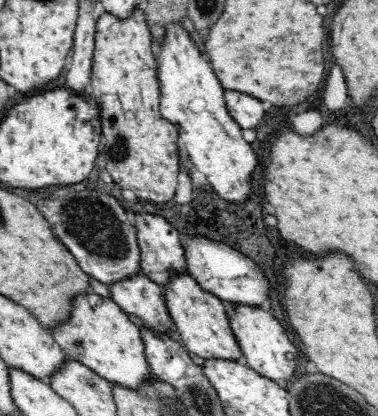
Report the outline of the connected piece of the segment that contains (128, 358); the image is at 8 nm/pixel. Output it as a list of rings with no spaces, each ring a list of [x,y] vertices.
[[[93,291],[83,292],[83,295],[73,299],[68,320],[53,328],[51,333],[69,358],[91,368],[111,385],[136,390],[143,382],[153,378],[140,328],[110,298],[100,297]]]

